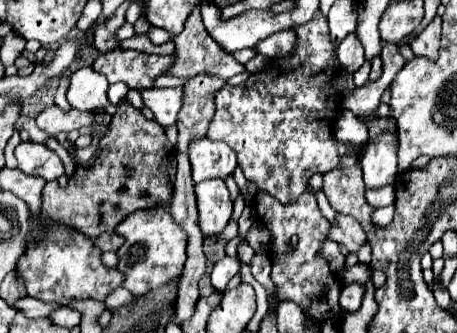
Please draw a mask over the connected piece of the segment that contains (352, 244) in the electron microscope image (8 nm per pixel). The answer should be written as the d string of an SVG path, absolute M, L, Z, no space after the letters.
M337 215L337 219L331 223L331 229L329 229L329 239L345 245L351 253L357 253L365 243L367 243L367 237L365 237L365 231L361 229L361 225L349 217L349 215Z

